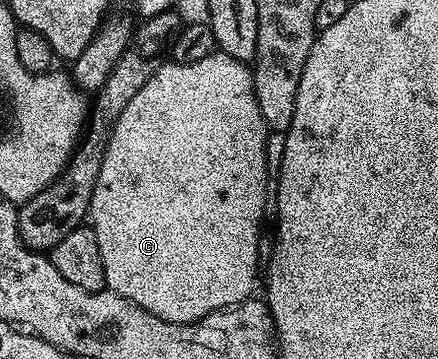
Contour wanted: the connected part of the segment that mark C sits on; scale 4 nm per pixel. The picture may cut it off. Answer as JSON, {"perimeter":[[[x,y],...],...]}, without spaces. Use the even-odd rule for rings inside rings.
{"perimeter":[[[214,51],[211,55],[206,55],[204,59],[199,59],[196,63],[179,63],[170,60],[168,63],[158,67],[155,75],[151,75],[151,79],[147,79],[147,83],[143,83],[143,87],[139,87],[139,91],[135,91],[135,95],[131,95],[131,103],[127,103],[127,107],[123,107],[123,111],[113,122],[109,130],[109,139],[105,143],[105,154],[103,155],[103,167],[99,167],[99,179],[95,179],[95,187],[91,195],[91,203],[89,204],[89,212],[87,214],[88,224],[95,231],[95,239],[99,243],[99,255],[103,255],[103,275],[105,276],[105,289],[111,293],[117,293],[123,299],[127,299],[131,303],[135,303],[139,307],[143,307],[147,311],[151,311],[151,315],[155,315],[159,319],[163,319],[167,323],[179,323],[186,325],[192,321],[203,319],[207,315],[211,315],[220,309],[230,309],[232,305],[238,305],[244,301],[250,300],[254,296],[253,284],[258,284],[259,273],[257,277],[257,252],[261,249],[261,220],[265,217],[265,192],[270,192],[271,178],[268,175],[268,159],[266,157],[266,145],[270,130],[265,128],[265,120],[263,119],[263,111],[259,111],[259,99],[255,99],[255,87],[253,86],[253,71],[246,62],[239,59],[231,59],[231,55]]]}

